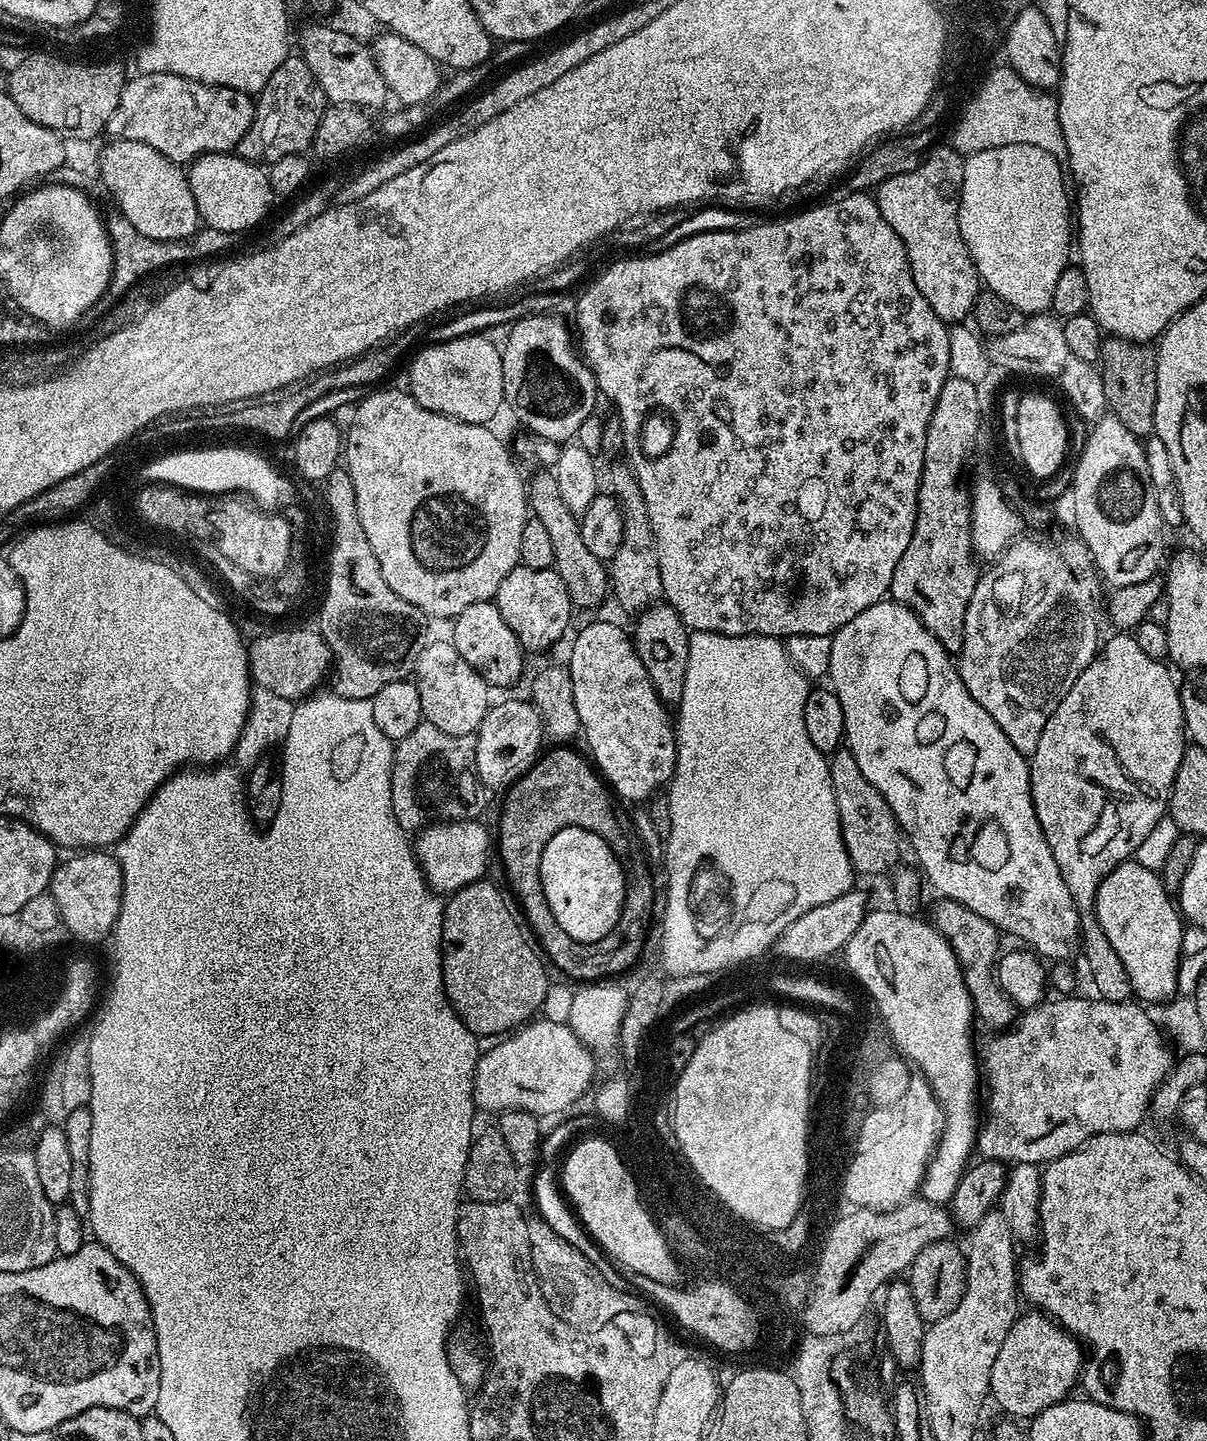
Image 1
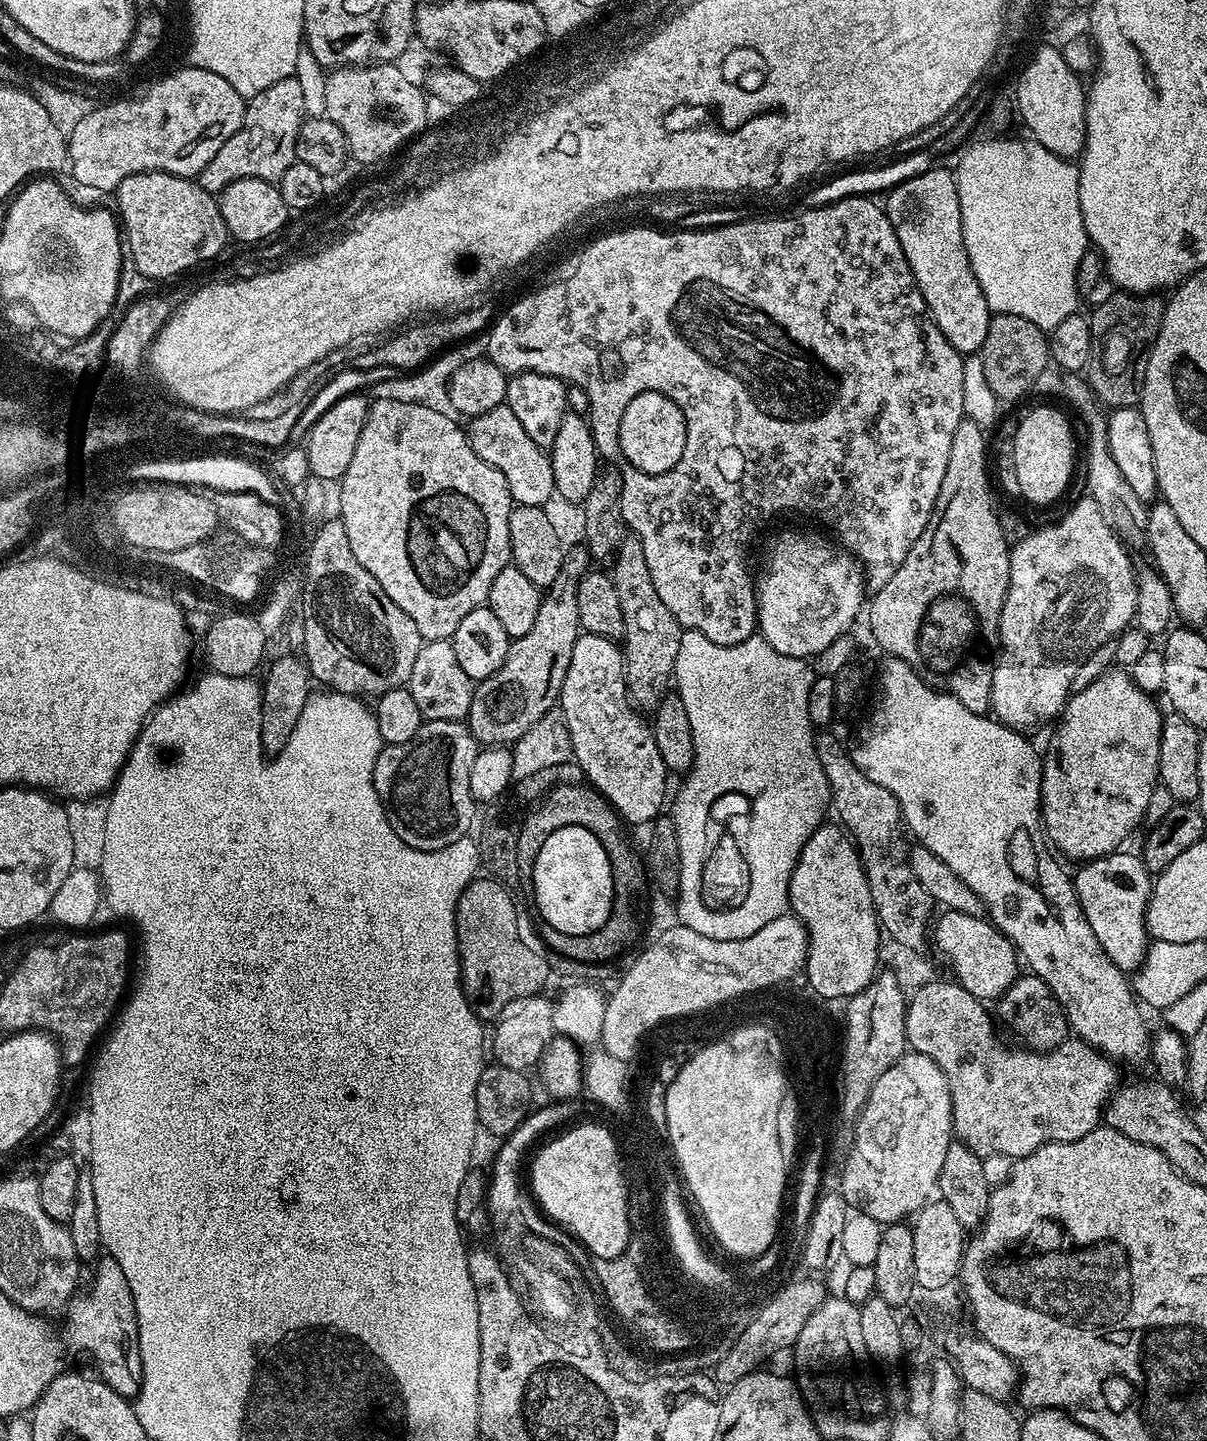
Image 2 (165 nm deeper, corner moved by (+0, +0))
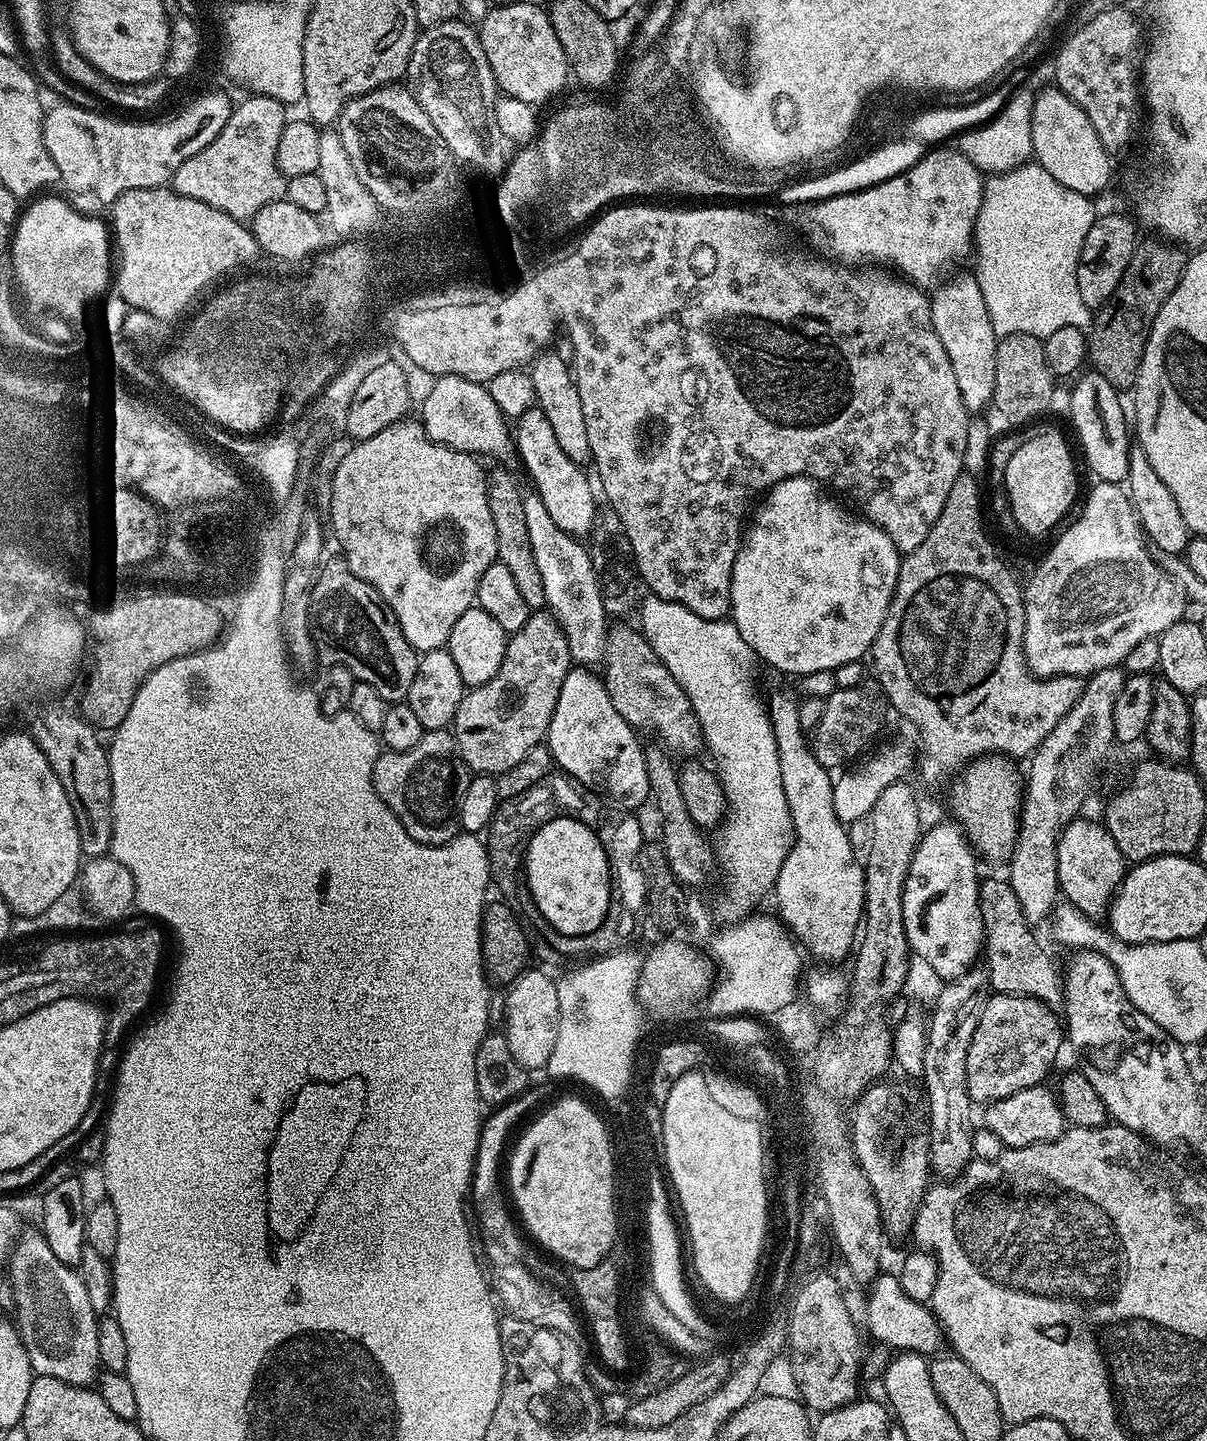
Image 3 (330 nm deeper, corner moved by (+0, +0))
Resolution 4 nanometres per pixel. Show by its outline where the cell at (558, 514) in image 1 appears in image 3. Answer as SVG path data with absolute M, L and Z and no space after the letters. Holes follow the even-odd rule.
M616 622L607 629L603 668L602 679L610 694L610 702L614 702L614 710L622 714L631 728L641 733L653 732L657 736L653 737L669 753L677 757L684 756L680 758L695 757L692 755L705 747L704 735L690 706L690 698L686 698L686 690L678 686L674 674L670 674L658 654L654 654L650 642L639 627L631 628L628 622Z

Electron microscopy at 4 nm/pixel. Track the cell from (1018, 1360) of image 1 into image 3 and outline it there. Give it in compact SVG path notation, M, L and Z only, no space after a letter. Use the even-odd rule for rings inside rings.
M881 1274L877 1276L867 1289L866 1295L868 1298L866 1330L869 1330L876 1339L873 1341L877 1345L889 1350L919 1352L925 1358L941 1351L940 1343L943 1345L946 1337L944 1331L940 1329L940 1324L936 1321L936 1315L933 1314L927 1303L910 1298L902 1290L899 1275Z

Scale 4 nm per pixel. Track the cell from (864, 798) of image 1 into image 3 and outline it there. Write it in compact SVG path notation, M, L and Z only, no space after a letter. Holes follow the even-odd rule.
M985 879L980 885L980 913L984 916L984 939L986 941L986 969L991 987L1000 994L1029 996L1040 1000L1053 1011L1064 1004L1064 978L1056 969L1052 956L1036 941L1033 925L1029 924L1018 898L1008 885L1007 879Z

